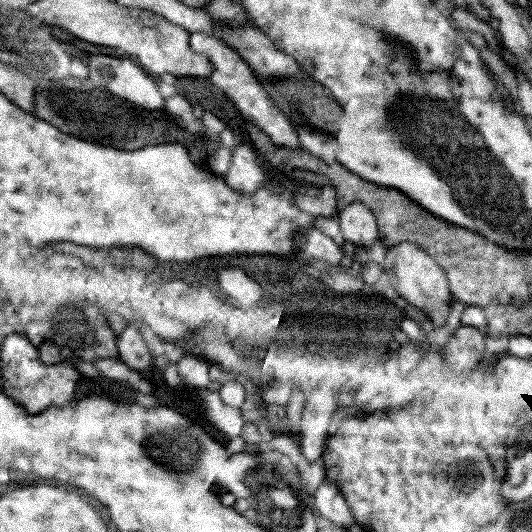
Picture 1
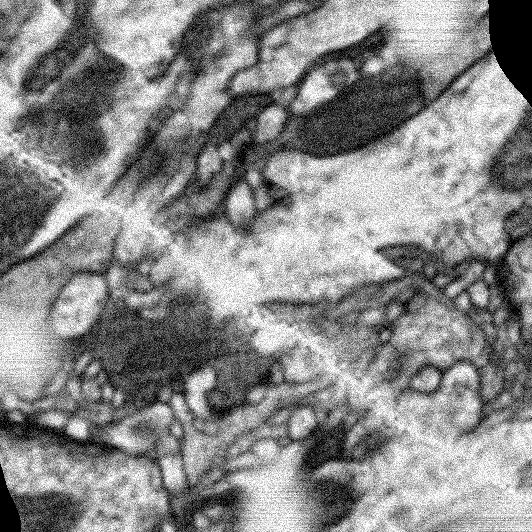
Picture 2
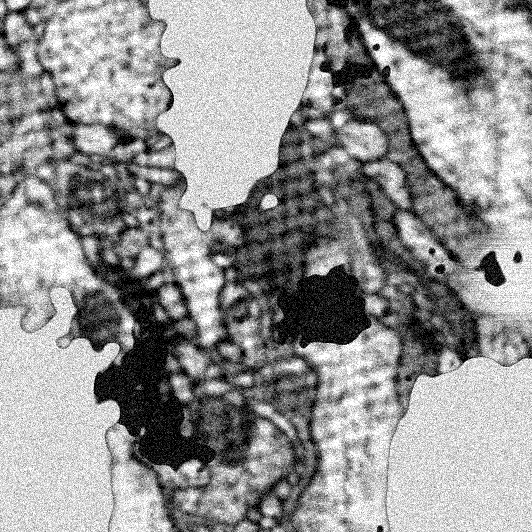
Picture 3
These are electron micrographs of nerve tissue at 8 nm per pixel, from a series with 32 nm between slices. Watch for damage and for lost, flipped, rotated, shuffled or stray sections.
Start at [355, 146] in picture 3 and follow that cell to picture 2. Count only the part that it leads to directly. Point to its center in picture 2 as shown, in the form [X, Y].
[131, 242]

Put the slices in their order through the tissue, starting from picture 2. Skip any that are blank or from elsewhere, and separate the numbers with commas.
2, 1, 3

